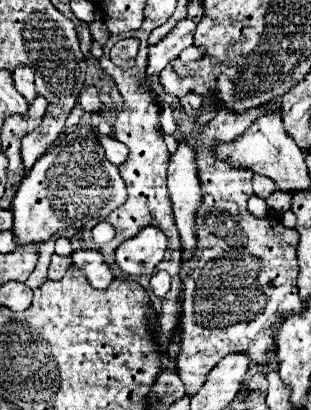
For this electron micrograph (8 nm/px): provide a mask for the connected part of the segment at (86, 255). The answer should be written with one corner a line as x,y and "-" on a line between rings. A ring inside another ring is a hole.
75,250
71,254
71,260
73,260
73,266
83,270
83,274
87,276
89,284
93,288
107,288
113,280
113,274
109,270
109,266
103,262
103,256
97,252
97,250

